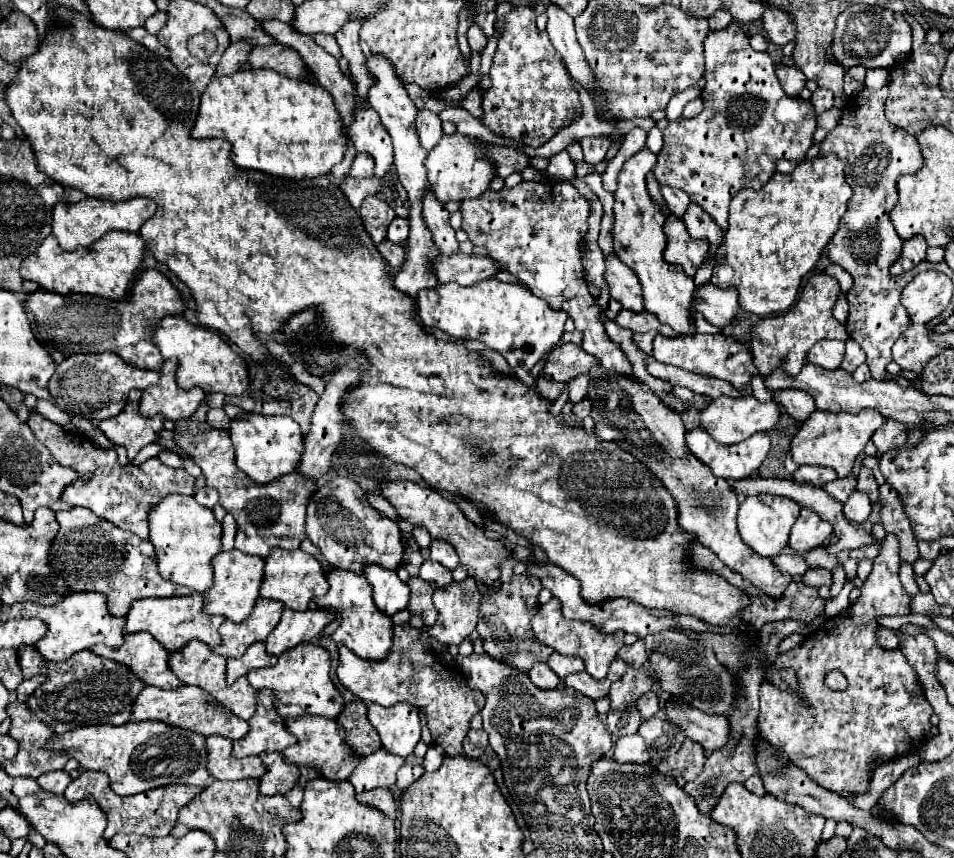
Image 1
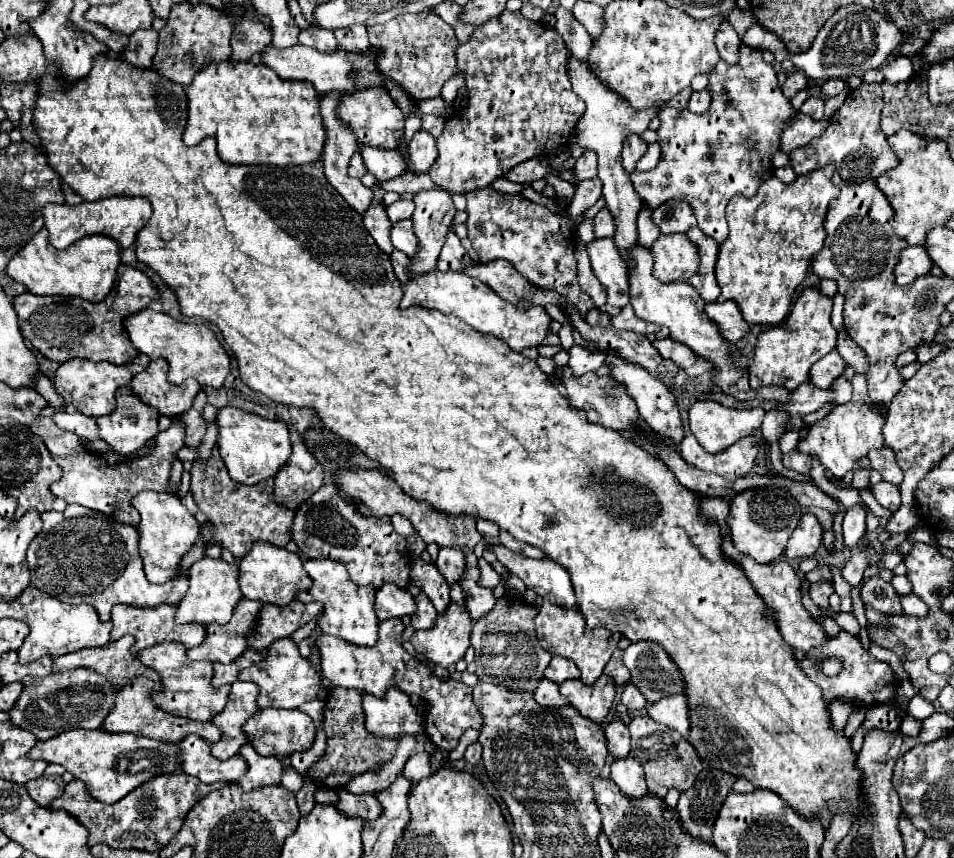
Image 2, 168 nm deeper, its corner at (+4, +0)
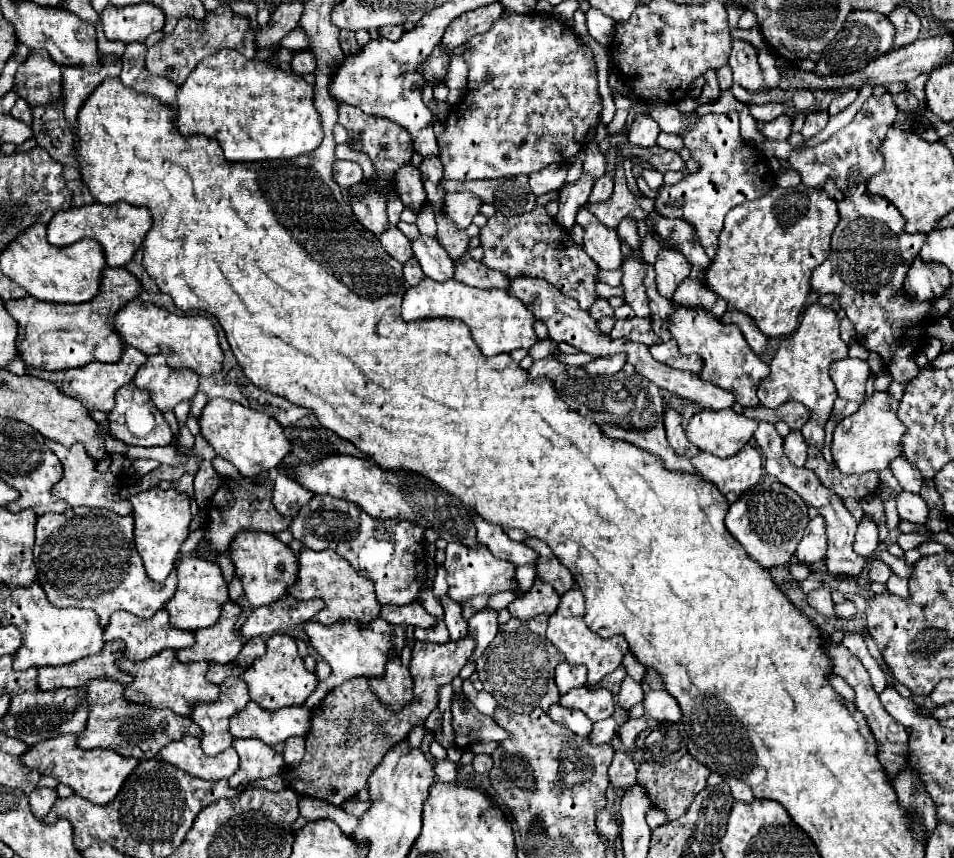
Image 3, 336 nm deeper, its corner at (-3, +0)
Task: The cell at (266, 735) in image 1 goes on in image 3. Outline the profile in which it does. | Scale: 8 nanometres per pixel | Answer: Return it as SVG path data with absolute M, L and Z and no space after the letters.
M227 677L221 683L221 699L213 705L195 705L193 721L203 729L201 747L207 755L219 755L233 745L233 735L229 733L229 721L235 713L249 705L249 689L239 677Z

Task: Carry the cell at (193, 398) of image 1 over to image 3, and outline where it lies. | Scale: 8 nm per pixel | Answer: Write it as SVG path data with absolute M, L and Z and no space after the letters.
M165 353L151 355L147 363L137 371L133 383L139 389L147 389L151 393L151 401L161 413L173 411L173 407L181 401L191 401L199 389L197 373L181 369L173 371L167 365Z

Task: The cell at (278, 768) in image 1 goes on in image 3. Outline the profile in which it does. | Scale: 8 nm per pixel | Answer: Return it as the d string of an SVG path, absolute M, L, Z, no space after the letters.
M235 739L233 747L241 759L241 771L229 777L231 787L247 787L257 779L273 777L283 769L283 757L273 747L267 747L261 741Z

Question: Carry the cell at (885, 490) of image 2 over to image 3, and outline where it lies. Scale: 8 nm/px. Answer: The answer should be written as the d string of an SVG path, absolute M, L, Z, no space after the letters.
M901 491L901 493L897 493L895 503L897 503L901 519L907 519L907 521L917 523L917 525L925 525L929 507L927 507L927 503L917 493Z

